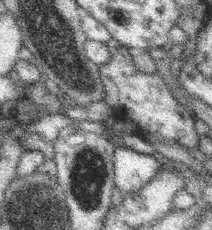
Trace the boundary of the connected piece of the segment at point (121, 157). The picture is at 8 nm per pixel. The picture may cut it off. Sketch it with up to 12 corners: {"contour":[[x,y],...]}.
{"contour":[[118,146],[112,184],[139,191],[163,167],[149,155]]}

